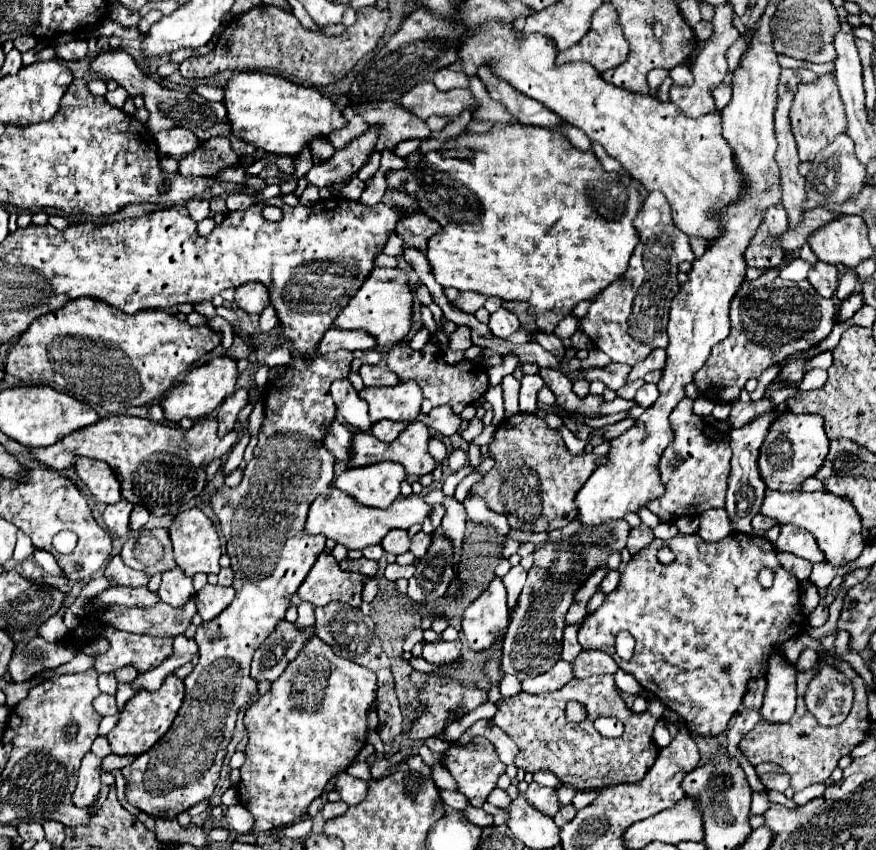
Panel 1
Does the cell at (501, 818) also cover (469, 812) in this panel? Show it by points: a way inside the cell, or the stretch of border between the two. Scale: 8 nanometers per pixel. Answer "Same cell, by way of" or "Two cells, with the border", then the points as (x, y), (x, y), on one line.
Two cells, with the border (481, 808), (484, 809), (486, 813), (493, 816), (493, 825)

